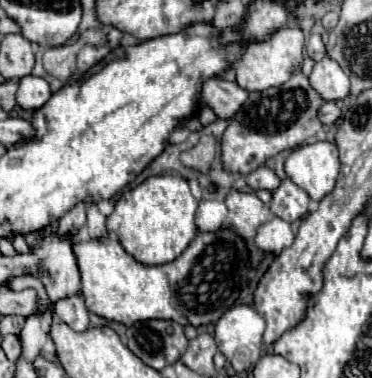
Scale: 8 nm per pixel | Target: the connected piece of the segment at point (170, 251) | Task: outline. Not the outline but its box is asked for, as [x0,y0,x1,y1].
[106,174,198,266]

